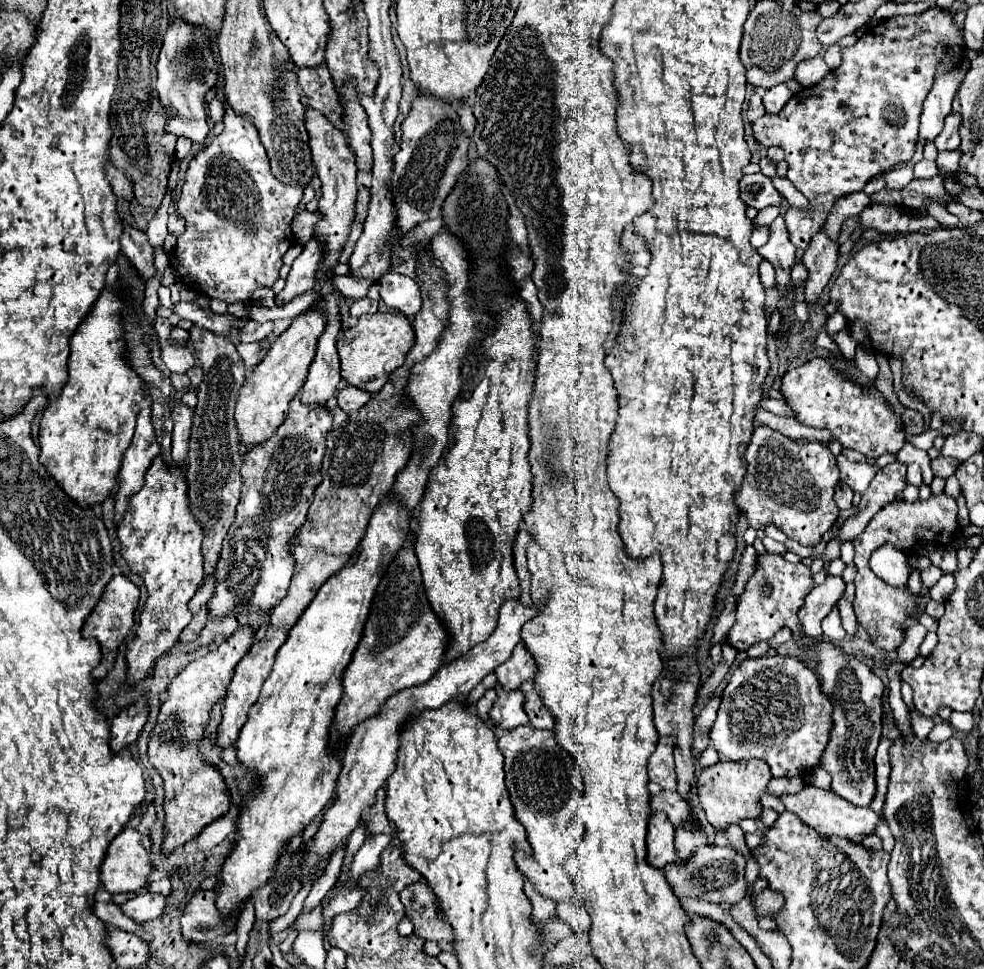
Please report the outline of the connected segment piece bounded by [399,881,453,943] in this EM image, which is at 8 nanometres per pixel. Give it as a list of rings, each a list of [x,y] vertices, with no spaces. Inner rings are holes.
[[[417,881],[407,885],[401,893],[401,903],[405,905],[405,915],[413,921],[413,933],[425,941],[451,943],[453,929],[441,921],[437,899],[429,893],[429,885],[425,881]]]

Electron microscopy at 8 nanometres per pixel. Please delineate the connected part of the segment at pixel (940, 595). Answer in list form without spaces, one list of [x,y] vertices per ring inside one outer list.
[[[943,575],[943,577],[935,583],[935,587],[931,587],[929,595],[931,595],[933,601],[943,603],[943,601],[951,595],[953,587],[955,587],[955,577],[953,577],[953,575]]]

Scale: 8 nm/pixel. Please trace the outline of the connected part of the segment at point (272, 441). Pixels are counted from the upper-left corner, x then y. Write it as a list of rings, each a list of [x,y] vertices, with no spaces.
[[[299,397],[293,399],[291,411],[285,423],[265,441],[249,449],[243,457],[243,495],[237,505],[237,519],[233,523],[233,533],[227,533],[223,541],[223,551],[217,563],[217,583],[215,593],[209,599],[209,619],[221,621],[231,613],[251,611],[251,613],[269,613],[285,597],[291,575],[293,575],[293,557],[289,557],[287,547],[295,531],[305,523],[309,505],[313,503],[313,493],[321,483],[321,459],[325,455],[325,437],[333,417],[323,405],[303,405]]]

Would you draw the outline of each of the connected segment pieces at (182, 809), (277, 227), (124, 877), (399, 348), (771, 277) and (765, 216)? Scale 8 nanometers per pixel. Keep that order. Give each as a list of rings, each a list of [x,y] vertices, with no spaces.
[[[249,627],[239,629],[233,637],[215,647],[215,651],[209,651],[209,655],[205,655],[203,659],[193,661],[185,669],[181,669],[167,687],[167,699],[161,703],[157,725],[151,733],[147,751],[149,763],[157,769],[165,787],[165,827],[161,845],[163,855],[171,855],[177,847],[197,837],[205,825],[225,815],[231,807],[221,773],[209,763],[203,763],[197,757],[197,749],[201,745],[211,707],[219,703],[227,693],[233,669],[253,645],[253,637],[255,633]]]
[[[227,107],[223,123],[225,131],[203,147],[203,151],[197,153],[197,157],[193,157],[189,163],[185,185],[177,201],[177,213],[185,219],[185,233],[177,237],[173,269],[183,285],[211,299],[223,299],[227,305],[231,305],[237,301],[249,303],[257,287],[273,287],[273,283],[279,279],[283,255],[295,241],[291,221],[297,215],[297,205],[303,191],[283,185],[271,175],[265,147],[261,145],[257,129],[248,115],[235,115],[233,109]]]
[[[125,827],[107,847],[107,853],[101,863],[101,885],[109,893],[127,893],[139,891],[147,885],[147,873],[151,873],[151,839],[137,829]]]
[[[389,311],[389,313],[363,315],[357,327],[351,327],[345,331],[343,343],[341,347],[337,347],[339,361],[341,361],[341,377],[363,391],[369,391],[369,393],[381,391],[389,375],[403,365],[405,355],[413,345],[413,337],[415,337],[413,327],[409,325],[403,313]]]
[[[763,261],[761,263],[761,267],[759,267],[759,271],[761,271],[761,283],[763,283],[763,287],[773,287],[775,285],[775,269],[773,269],[773,265],[769,263],[769,261]]]
[[[767,207],[767,209],[761,209],[759,215],[755,217],[753,225],[765,225],[765,223],[769,225],[777,215],[779,215],[779,207]]]

